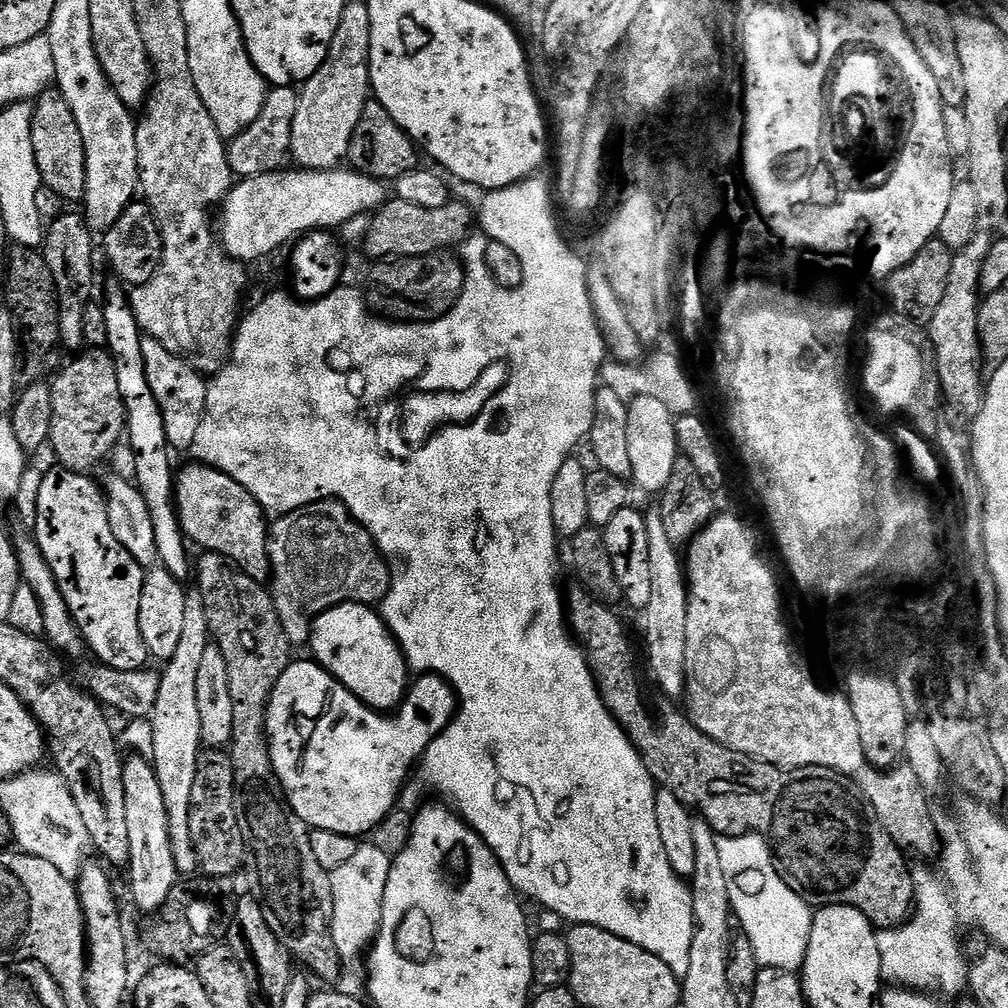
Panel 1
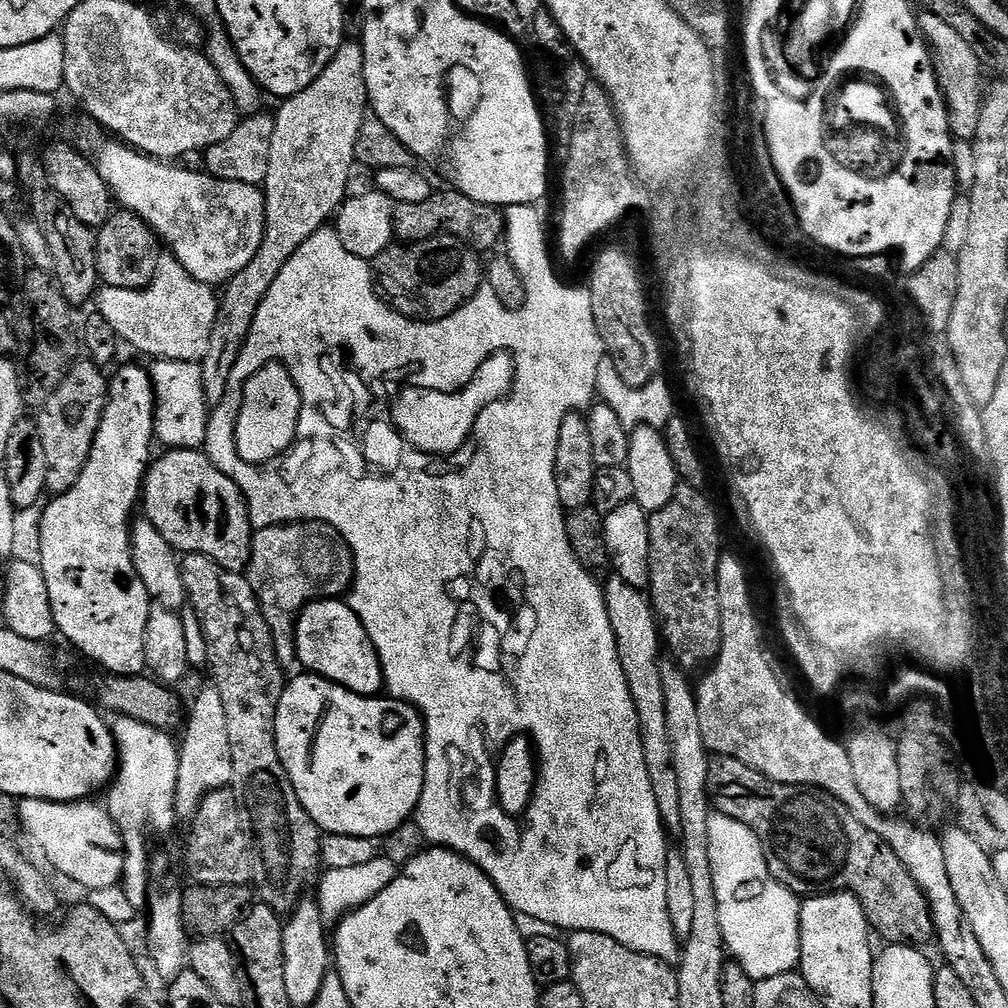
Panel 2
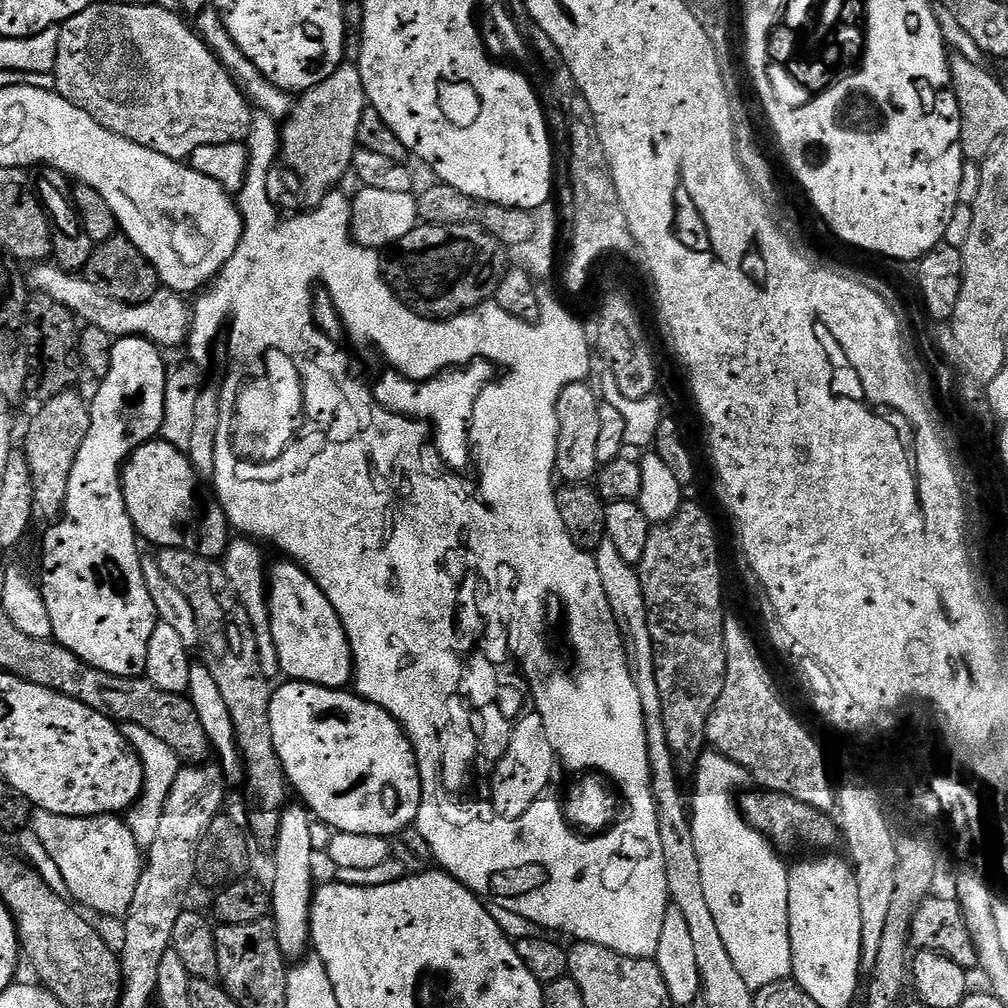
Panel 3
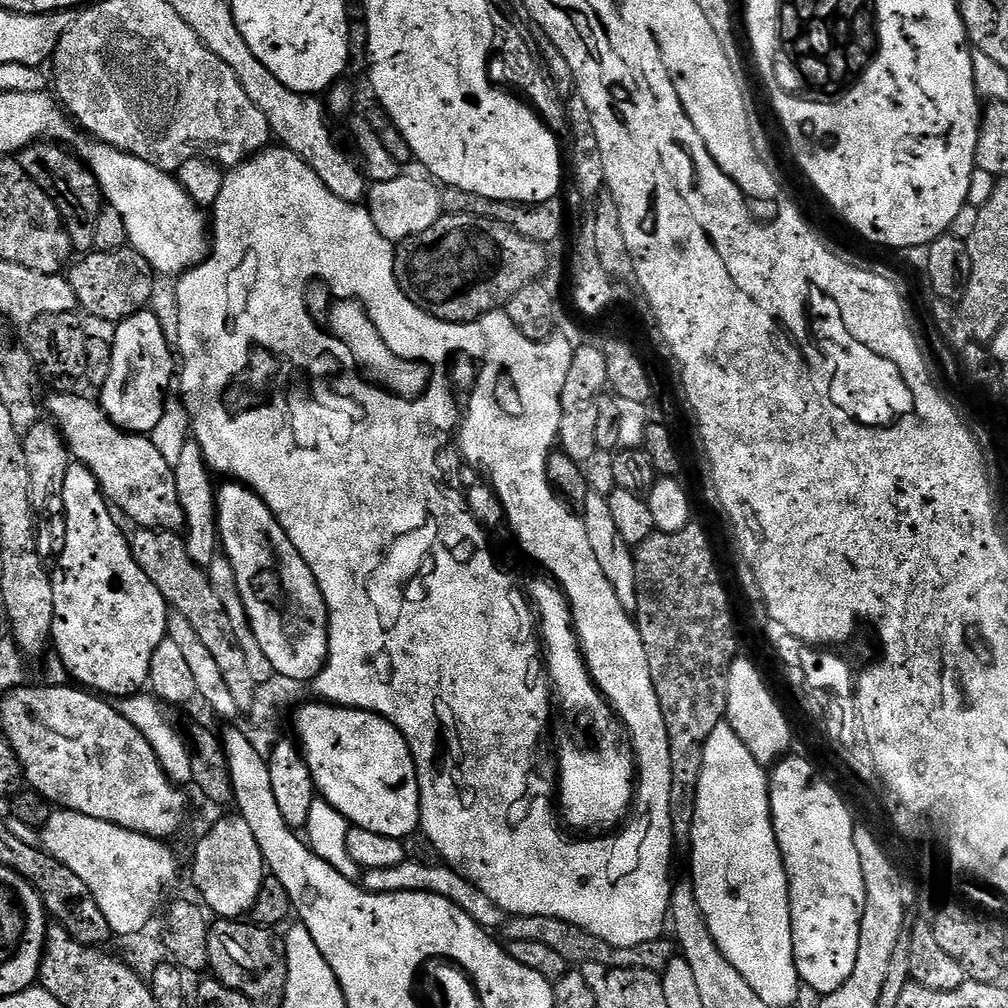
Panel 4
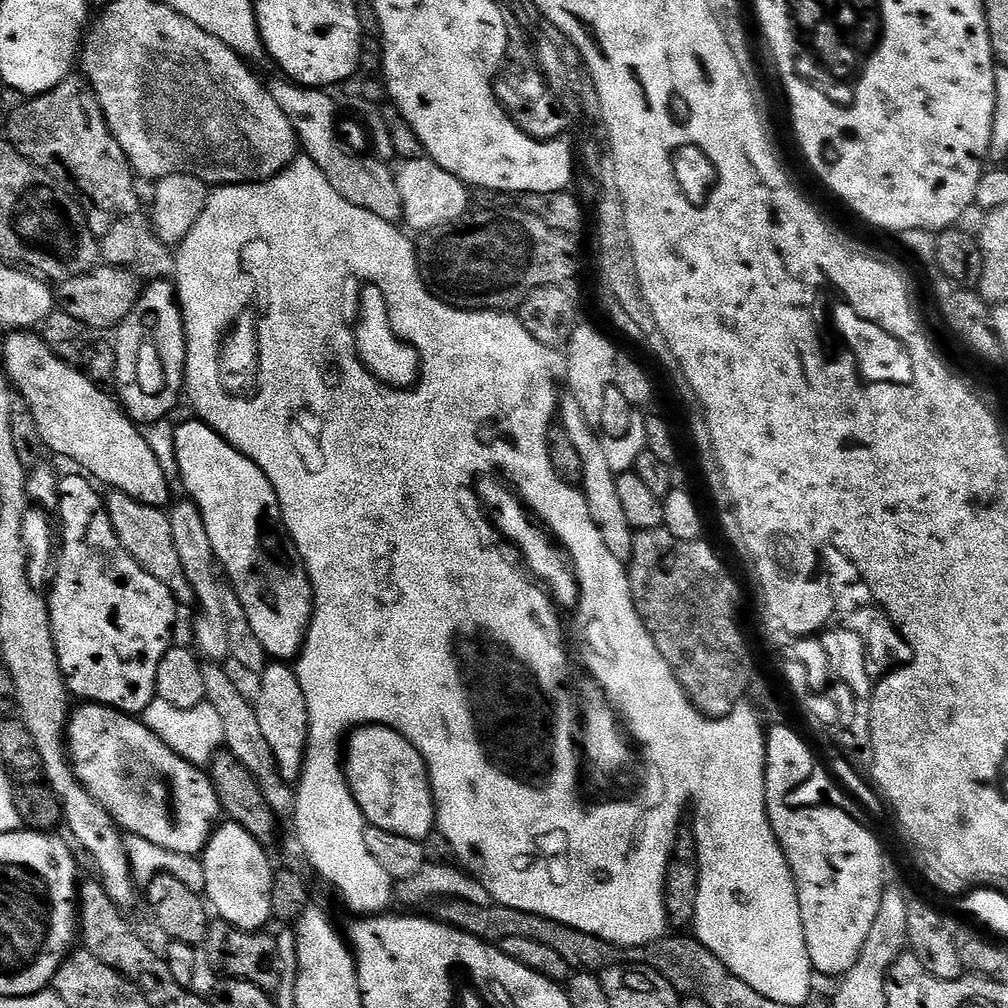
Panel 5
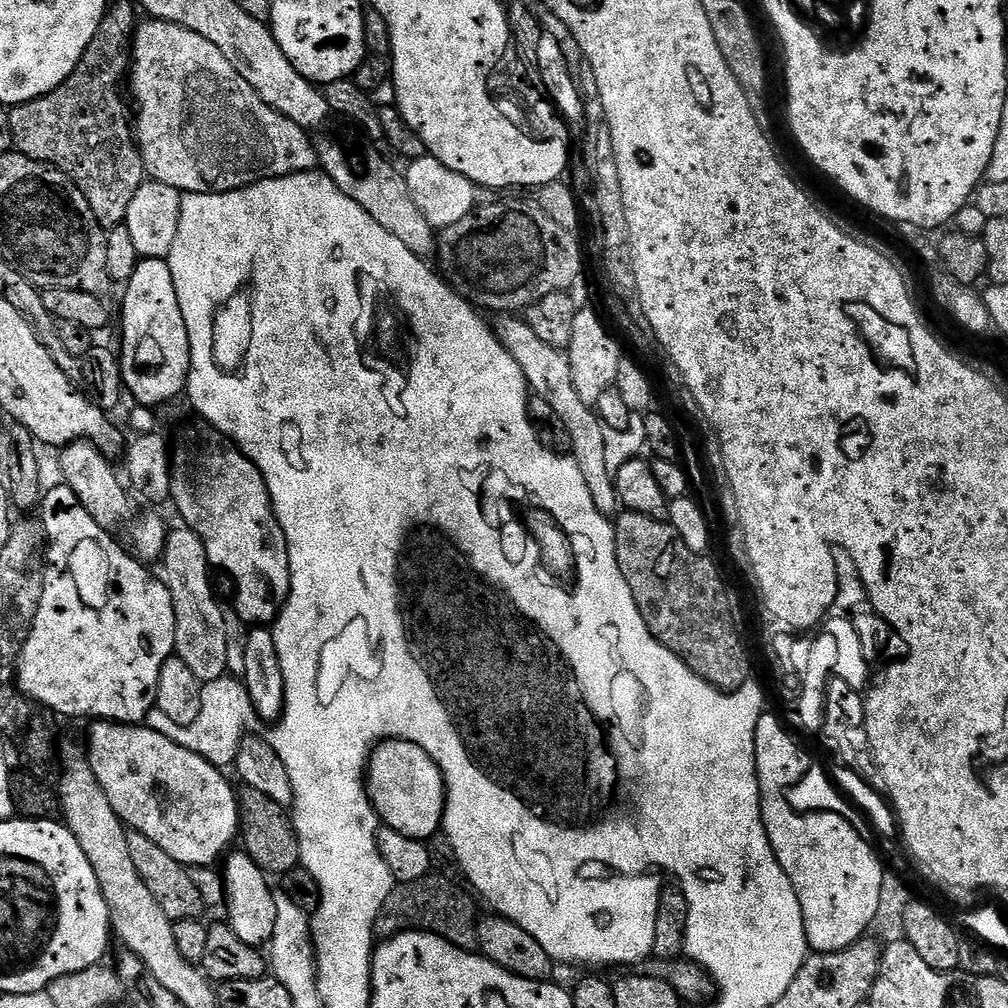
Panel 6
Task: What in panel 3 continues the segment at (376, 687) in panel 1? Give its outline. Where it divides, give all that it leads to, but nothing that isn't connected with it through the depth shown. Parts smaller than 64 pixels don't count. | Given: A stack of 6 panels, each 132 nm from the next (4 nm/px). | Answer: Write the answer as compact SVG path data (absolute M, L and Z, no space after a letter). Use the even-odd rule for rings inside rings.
M291 559L271 565L267 573L270 626L278 658L286 662L288 680L307 680L323 688L347 689L354 680L352 651L346 630L326 594Z

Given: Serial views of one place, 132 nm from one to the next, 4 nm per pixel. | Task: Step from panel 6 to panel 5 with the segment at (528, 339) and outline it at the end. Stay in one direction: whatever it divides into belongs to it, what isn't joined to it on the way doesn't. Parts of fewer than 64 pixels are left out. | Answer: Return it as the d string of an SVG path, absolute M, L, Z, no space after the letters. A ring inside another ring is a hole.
M571 398L561 399L558 404L558 420L561 428L570 438L574 448L578 453L578 458L582 461L582 472L580 475L580 489L587 500L587 509L590 510L590 518L594 519L594 524L598 526L602 540L606 543L606 548L615 557L627 560L632 556L632 537L634 530L629 526L626 514L623 513L622 502L618 499L616 484L617 475L611 470L602 449L602 438L599 433L591 428L591 421L584 413L584 407Z

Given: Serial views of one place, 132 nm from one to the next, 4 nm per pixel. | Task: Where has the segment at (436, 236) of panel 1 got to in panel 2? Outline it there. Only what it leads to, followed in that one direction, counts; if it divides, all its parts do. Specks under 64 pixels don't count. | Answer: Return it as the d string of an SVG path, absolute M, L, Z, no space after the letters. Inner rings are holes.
M455 190L447 191L433 191L432 196L426 198L426 202L410 202L409 204L395 205L395 239L406 244L417 244L420 240L429 240L443 234L463 240L465 244L472 245L481 254L491 253L493 251L491 248L499 240L501 243L505 239L505 213L494 204L474 202L474 198L466 198L466 194Z

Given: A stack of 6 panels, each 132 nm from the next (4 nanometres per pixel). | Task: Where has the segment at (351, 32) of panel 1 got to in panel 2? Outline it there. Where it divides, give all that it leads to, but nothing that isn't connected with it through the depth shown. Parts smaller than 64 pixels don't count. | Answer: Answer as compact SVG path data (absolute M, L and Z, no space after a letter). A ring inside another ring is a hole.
M345 42L340 45L338 54L334 54L334 58L330 58L330 62L326 66L326 70L322 70L322 74L318 74L318 78L314 78L314 82L310 82L310 86L306 86L306 90L302 90L298 94L287 97L283 101L284 104L280 108L280 113L275 113L274 119L276 125L274 126L274 138L270 138L270 166L268 173L262 185L264 194L264 237L258 246L258 254L254 254L254 258L250 258L250 262L246 266L242 266L242 270L238 270L238 274L234 274L232 279L223 285L222 295L219 297L220 309L214 318L214 328L210 330L210 343L206 345L206 354L198 361L200 369L202 370L202 390L204 391L204 398L209 406L215 406L220 403L220 399L226 392L228 379L234 370L234 362L238 362L238 354L244 345L244 339L248 337L250 326L254 322L254 314L258 310L258 306L262 302L262 298L266 296L266 290L270 290L270 286L274 284L274 278L278 278L278 274L282 270L282 266L286 266L286 262L298 250L298 246L302 246L302 242L306 242L312 237L319 228L325 227L339 212L341 204L344 203L346 197L349 195L348 179L352 176L352 168L356 164L356 143L358 142L358 130L362 130L362 122L364 117L369 115L370 105L368 102L368 91L366 90L366 74L364 73L364 50L359 43L351 44Z

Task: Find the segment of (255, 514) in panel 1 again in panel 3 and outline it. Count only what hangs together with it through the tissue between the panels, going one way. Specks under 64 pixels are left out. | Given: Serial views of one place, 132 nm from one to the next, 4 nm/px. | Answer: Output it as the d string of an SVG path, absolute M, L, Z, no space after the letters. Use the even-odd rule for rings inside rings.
M162 438L150 440L133 450L120 477L126 510L141 541L149 540L160 550L181 548L219 561L229 546L230 525L215 495L200 492L192 496L196 483L198 477L187 455Z

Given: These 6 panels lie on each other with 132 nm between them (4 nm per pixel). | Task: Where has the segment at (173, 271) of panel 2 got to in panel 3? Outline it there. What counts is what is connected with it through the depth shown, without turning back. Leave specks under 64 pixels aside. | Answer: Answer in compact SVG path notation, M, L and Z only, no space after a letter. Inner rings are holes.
M40 262L32 272L33 289L44 292L54 302L62 302L85 325L106 330L113 338L121 336L145 336L147 340L169 350L175 344L183 345L188 339L188 329L192 326L192 308L183 295L178 292L161 290L141 304L123 304L121 300L110 298L98 286L84 279L83 275L65 272L63 268L52 262ZM84 319L84 320L83 320Z

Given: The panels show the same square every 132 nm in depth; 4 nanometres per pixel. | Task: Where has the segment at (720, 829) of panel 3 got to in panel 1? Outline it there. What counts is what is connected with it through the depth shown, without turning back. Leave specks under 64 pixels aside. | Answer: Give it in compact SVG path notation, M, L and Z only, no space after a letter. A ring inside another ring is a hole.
M726 836L717 839L716 845L722 870L726 873L726 890L730 890L735 923L739 931L748 936L758 964L783 972L799 973L804 967L808 949L813 909L798 898L786 882L782 882L772 849L761 836Z

